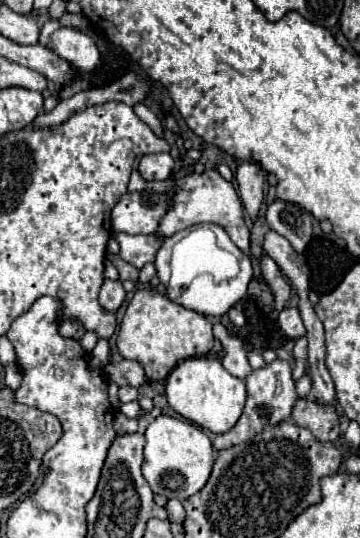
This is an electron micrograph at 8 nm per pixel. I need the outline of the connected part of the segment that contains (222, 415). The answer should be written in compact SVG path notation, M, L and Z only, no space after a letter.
M207 356L187 358L167 376L165 396L169 406L183 418L199 424L213 434L223 434L231 430L241 416L245 406L245 382L231 376L219 360Z

